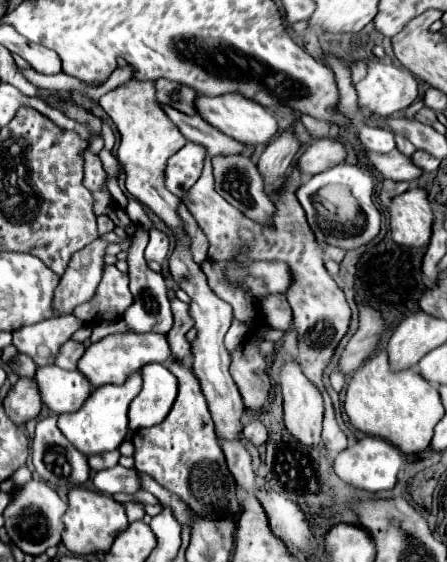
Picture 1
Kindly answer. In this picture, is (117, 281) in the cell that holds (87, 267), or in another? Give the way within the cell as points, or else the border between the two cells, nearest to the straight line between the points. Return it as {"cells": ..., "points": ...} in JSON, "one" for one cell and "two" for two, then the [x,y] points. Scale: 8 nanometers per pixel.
{"cells":"two","points":[[73,314],[77,306],[80,306],[81,304],[89,302],[89,300],[93,299],[97,286],[99,285],[99,282],[102,278],[104,265]]}

